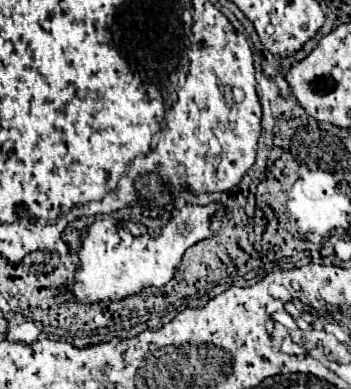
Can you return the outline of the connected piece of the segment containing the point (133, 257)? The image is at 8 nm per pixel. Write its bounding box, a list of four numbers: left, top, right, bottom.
[75,203,219,303]

